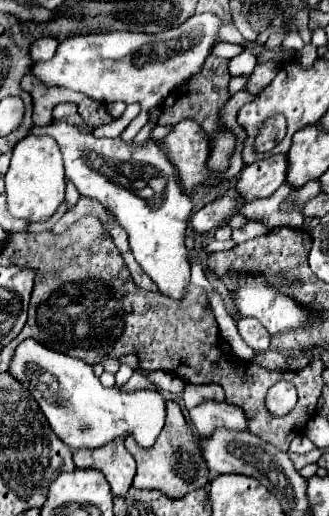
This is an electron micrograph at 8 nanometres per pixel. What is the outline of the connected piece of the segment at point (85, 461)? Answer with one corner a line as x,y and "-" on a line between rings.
116,438
100,448
78,448
74,450
76,468
98,468
106,476
112,494
122,496
132,486
136,474
136,460
126,450
124,438

